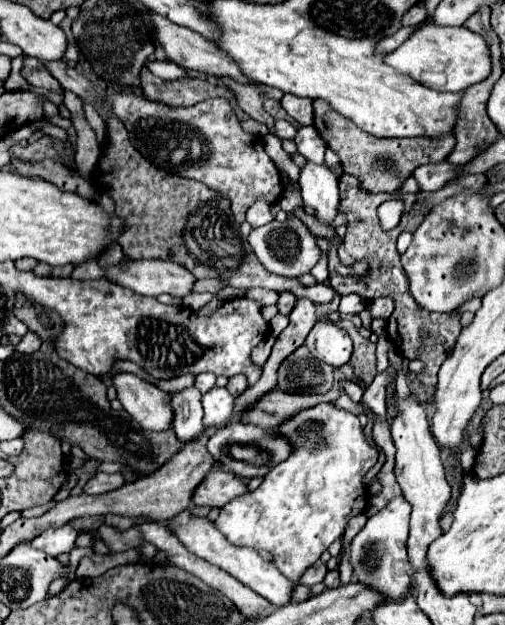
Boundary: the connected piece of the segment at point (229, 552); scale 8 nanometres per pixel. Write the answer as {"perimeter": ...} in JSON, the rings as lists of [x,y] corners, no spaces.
{"perimeter":[[[183,511],[183,515],[169,519],[169,527],[173,527],[173,531],[177,531],[177,535],[181,535],[181,543],[185,543],[185,547],[189,547],[189,551],[193,551],[197,557],[209,561],[211,565],[217,565],[223,571],[229,571],[229,575],[233,575],[235,579],[241,579],[241,583],[245,583],[249,589],[253,589],[259,595],[263,595],[265,599],[269,599],[273,605],[283,607],[283,605],[287,605],[291,601],[293,589],[295,589],[293,581],[289,581],[273,563],[265,561],[255,549],[231,545],[215,529],[215,525],[211,521],[207,521],[205,517],[203,519],[191,517],[189,511]]]}

